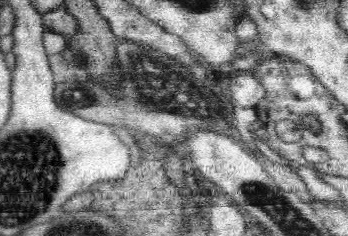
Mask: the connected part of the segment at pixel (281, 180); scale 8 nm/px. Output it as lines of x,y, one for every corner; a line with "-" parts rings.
250,150
251,154
265,166
265,170
269,172
270,177
275,181
278,187
285,189
289,192
294,192
302,201
306,203
311,203
314,201
315,197
309,192
309,188
306,187
304,180
289,166
272,162
270,160
266,161
262,158
261,152
256,152
255,150

